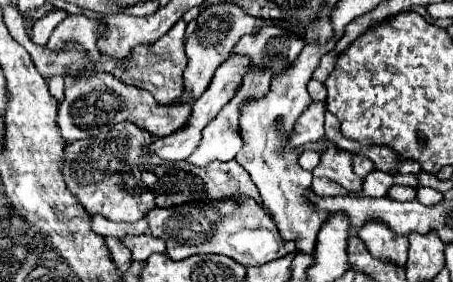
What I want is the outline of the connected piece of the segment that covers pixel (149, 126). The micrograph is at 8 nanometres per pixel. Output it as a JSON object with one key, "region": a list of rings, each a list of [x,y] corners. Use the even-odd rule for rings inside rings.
{"region":[[[97,73],[91,77],[81,77],[81,79],[71,79],[65,77],[65,101],[59,107],[59,129],[61,135],[71,143],[77,139],[85,139],[87,131],[93,127],[113,127],[123,121],[131,121],[137,127],[149,131],[153,137],[165,137],[173,135],[173,131],[179,131],[185,127],[191,115],[191,105],[169,105],[161,107],[149,95],[149,91],[137,89],[137,87],[127,87],[115,77],[107,73]]]}

